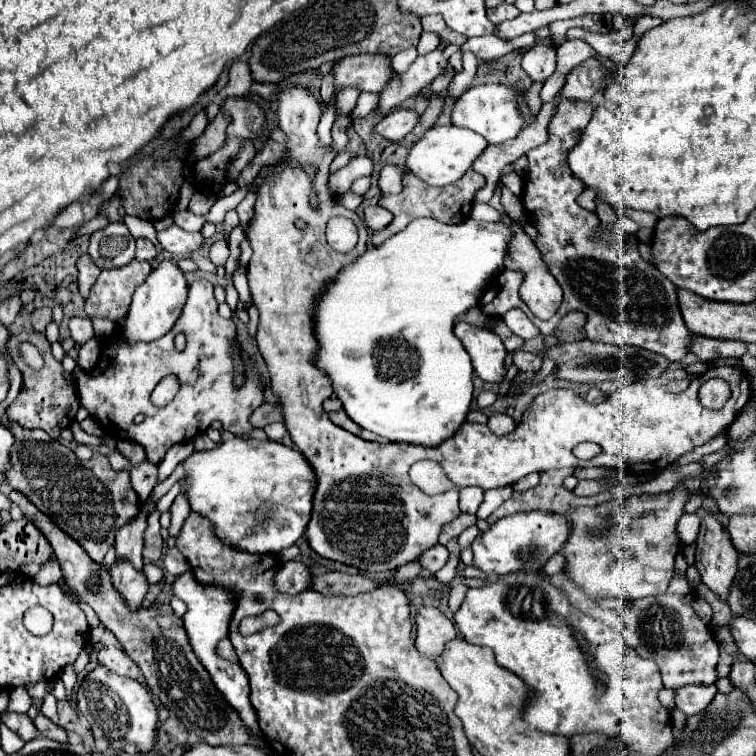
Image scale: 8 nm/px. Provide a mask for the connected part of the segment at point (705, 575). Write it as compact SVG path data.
M702 517L700 535L696 539L696 569L702 583L722 601L728 601L728 587L736 575L738 551L722 525L712 517Z

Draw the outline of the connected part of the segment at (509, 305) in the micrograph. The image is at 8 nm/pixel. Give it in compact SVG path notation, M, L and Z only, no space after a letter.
M562 101L548 127L548 141L528 153L530 171L526 177L524 207L530 215L530 221L538 229L536 245L540 257L564 291L558 313L548 321L536 319L518 297L518 287L524 279L524 273L508 269L504 269L496 277L496 283L484 293L480 307L490 317L502 317L506 311L518 307L544 335L552 335L558 321L568 311L582 311L588 315L584 331L590 341L642 347L664 355L670 361L682 361L692 345L692 333L686 329L680 315L676 285L660 275L652 263L646 263L640 257L634 241L618 241L610 245L588 239L590 233L598 229L598 217L576 203L576 197L584 191L584 185L572 175L566 155L578 143L576 139L580 139L590 117L590 103Z

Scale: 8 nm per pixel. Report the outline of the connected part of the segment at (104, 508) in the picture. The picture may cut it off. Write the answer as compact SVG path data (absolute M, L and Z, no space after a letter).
M10 421L8 429L16 439L10 449L10 469L4 473L8 485L24 493L66 535L80 543L96 563L102 563L122 523L130 523L138 515L130 471L114 471L100 453L94 453L86 463L78 461L72 449L60 445L42 429L24 429L14 421Z

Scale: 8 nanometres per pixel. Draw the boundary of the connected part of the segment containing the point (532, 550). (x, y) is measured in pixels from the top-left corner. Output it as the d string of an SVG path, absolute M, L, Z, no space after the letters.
M524 511L498 519L486 533L480 533L472 543L474 565L488 575L504 575L518 569L540 571L546 561L560 553L570 535L570 523L566 517L550 511Z

